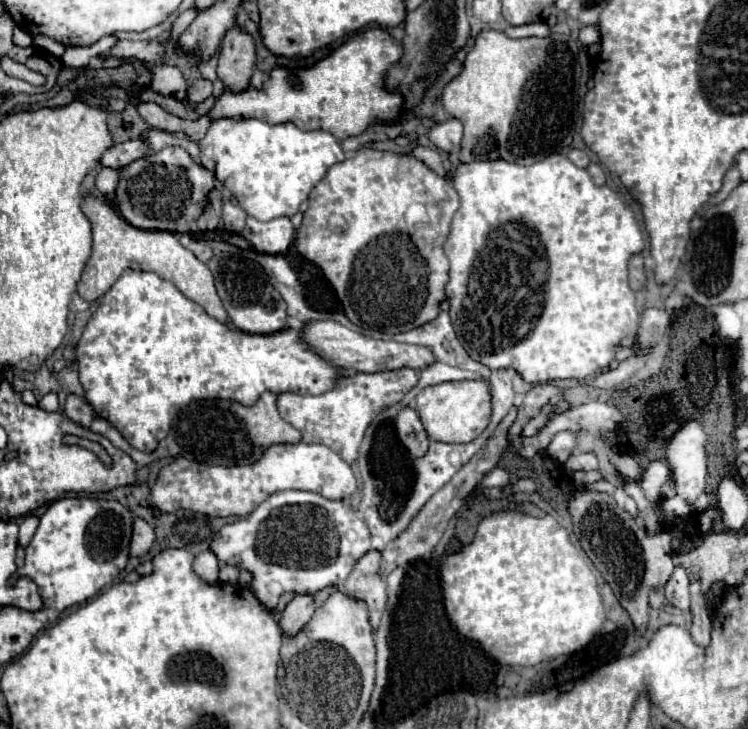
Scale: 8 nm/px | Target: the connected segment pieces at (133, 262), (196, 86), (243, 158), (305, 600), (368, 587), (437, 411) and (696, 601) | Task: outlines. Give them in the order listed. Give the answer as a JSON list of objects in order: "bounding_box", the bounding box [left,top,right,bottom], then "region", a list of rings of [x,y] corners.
[{"bounding_box":[77,195,227,323],"region":[[[85,195],[81,209],[93,225],[93,253],[77,283],[77,291],[85,301],[99,299],[117,281],[123,269],[141,269],[141,271],[153,271],[159,277],[173,281],[177,289],[185,293],[185,297],[197,301],[211,317],[219,319],[221,323],[227,321],[227,313],[215,291],[209,267],[179,243],[177,233],[137,229],[129,225],[103,197]]]},{"bounding_box":[187,79,213,105],"region":[[[197,79],[189,89],[187,89],[187,101],[197,105],[201,101],[205,101],[207,97],[211,97],[211,91],[213,91],[213,85],[211,81],[207,79]]]},{"bounding_box":[199,119,345,221],"region":[[[217,119],[199,149],[211,149],[217,179],[237,197],[247,215],[259,221],[293,217],[327,169],[345,159],[339,141],[323,129],[301,131],[293,123],[271,125],[259,119]]]},{"bounding_box":[279,593,315,635],"region":[[[309,593],[295,595],[293,601],[281,613],[281,623],[279,625],[287,635],[295,635],[311,619],[313,611],[315,611],[313,595],[309,595]]]},{"bounding_box":[345,551,387,631],"region":[[[369,551],[357,561],[357,565],[353,567],[351,575],[345,581],[347,595],[367,605],[369,623],[373,631],[377,631],[381,613],[385,611],[387,605],[387,583],[385,577],[379,573],[379,561],[381,561],[381,553]]]},{"bounding_box":[417,379,491,443],"region":[[[485,379],[449,381],[421,389],[417,411],[431,439],[443,443],[469,443],[477,439],[491,419],[491,385]]]},{"bounding_box":[691,581,711,647],"region":[[[691,581],[691,615],[693,615],[693,627],[691,627],[691,637],[697,645],[707,647],[711,641],[711,619],[707,615],[705,599],[701,595],[699,583]]]}]

